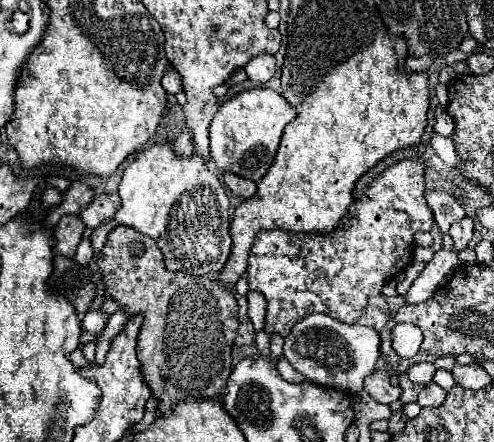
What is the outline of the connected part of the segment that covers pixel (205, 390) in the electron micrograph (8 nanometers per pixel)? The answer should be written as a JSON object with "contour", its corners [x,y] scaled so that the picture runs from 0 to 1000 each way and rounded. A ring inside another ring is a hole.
{"contour":[[[239,509],[198,581],[198,604],[211,618],[211,645],[227,676],[243,686],[243,699],[267,713],[291,713],[291,735],[279,758],[275,799],[287,821],[287,839],[296,867],[308,880],[308,894],[324,898],[316,939],[344,939],[348,916],[360,907],[389,907],[401,898],[445,898],[462,848],[470,839],[470,776],[482,744],[482,690],[462,649],[453,649],[437,627],[389,627],[377,618],[340,613],[328,590],[324,559],[308,536],[291,536],[275,527],[275,518],[259,518]]]}

